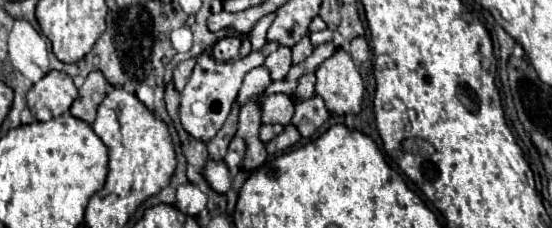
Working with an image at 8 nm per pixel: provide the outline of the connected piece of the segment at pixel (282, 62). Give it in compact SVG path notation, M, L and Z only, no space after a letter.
M278 47L274 53L270 53L266 57L266 63L264 63L270 71L270 77L272 81L276 79L284 79L288 69L292 67L292 59L290 59L290 49L288 47Z

